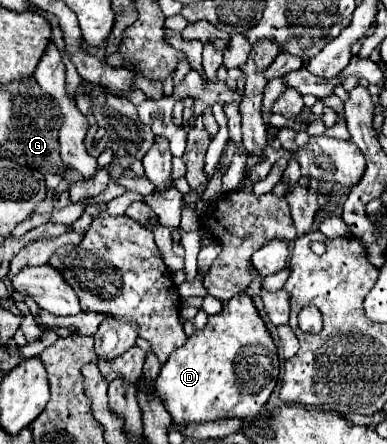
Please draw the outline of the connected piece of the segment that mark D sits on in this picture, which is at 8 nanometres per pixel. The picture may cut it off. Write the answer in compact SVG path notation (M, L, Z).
M242 291L226 301L218 315L208 317L208 325L202 331L190 335L188 341L170 355L156 379L156 395L164 399L174 423L204 423L226 417L254 419L264 413L264 405L276 387L278 371L278 353L272 335L258 315L252 297Z

